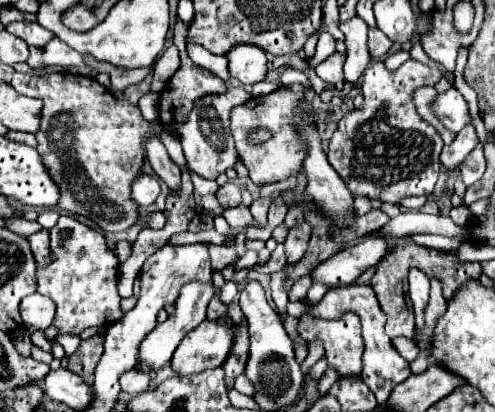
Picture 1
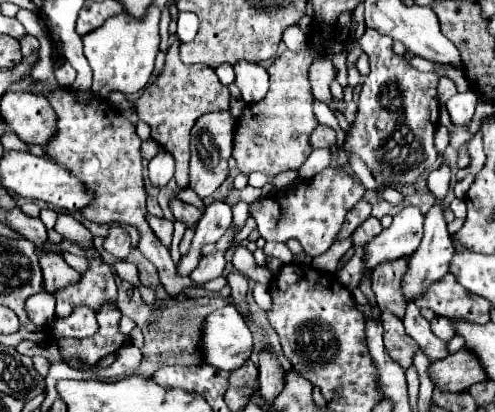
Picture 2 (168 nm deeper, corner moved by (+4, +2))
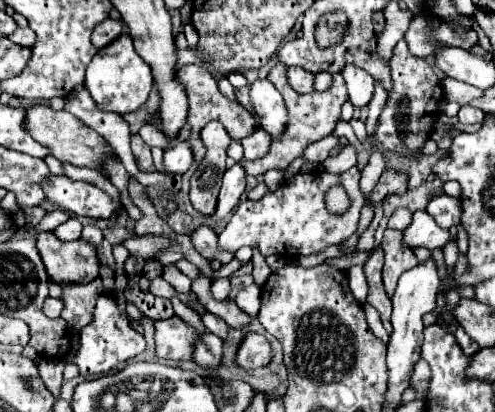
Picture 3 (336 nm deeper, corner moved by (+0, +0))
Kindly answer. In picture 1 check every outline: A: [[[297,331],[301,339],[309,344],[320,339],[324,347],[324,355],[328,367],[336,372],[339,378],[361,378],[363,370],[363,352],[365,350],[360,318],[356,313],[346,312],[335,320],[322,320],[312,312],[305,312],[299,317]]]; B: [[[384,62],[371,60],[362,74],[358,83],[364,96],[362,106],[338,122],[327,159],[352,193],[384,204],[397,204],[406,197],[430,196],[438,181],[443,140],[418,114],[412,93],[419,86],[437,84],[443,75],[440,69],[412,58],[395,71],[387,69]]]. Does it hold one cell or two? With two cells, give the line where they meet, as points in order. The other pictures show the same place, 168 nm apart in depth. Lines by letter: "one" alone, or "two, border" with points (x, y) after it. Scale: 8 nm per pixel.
A: one
B: one

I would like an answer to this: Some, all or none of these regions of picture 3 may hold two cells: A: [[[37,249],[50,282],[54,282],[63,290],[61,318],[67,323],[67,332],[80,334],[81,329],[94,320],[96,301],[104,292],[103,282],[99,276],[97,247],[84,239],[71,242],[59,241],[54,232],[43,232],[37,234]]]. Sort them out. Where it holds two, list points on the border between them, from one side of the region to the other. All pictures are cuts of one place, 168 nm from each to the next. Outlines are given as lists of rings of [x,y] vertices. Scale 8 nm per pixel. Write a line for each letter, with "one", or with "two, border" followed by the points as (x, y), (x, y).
A: two, border (99, 276), (85, 283), (61, 283), (58, 285)

